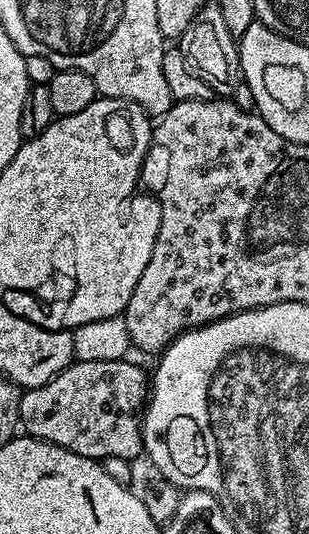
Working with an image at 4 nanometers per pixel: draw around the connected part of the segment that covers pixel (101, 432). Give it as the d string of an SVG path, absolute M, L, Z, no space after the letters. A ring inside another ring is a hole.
M129 358L116 361L75 361L52 381L22 392L20 427L29 438L67 447L80 457L101 461L108 457L137 459L143 454L142 413L148 399L148 375Z

